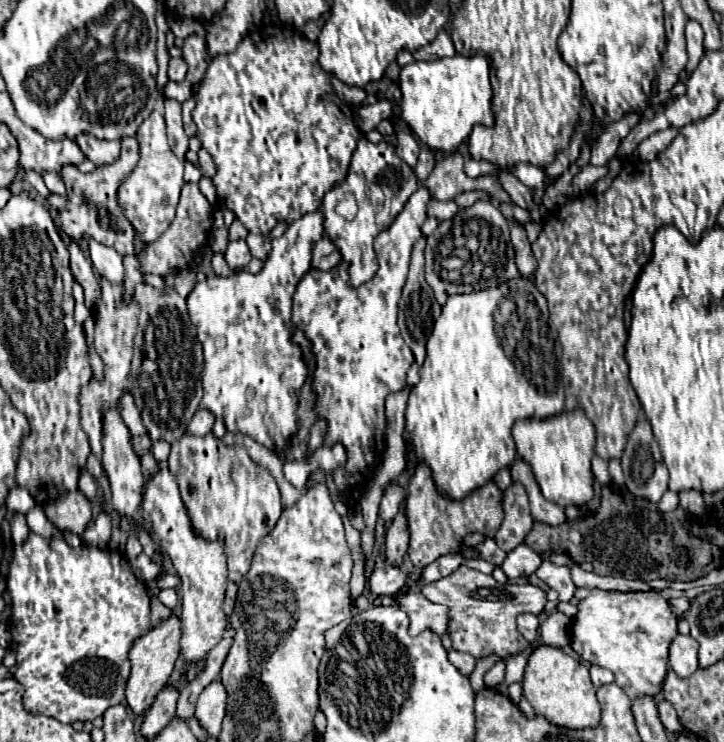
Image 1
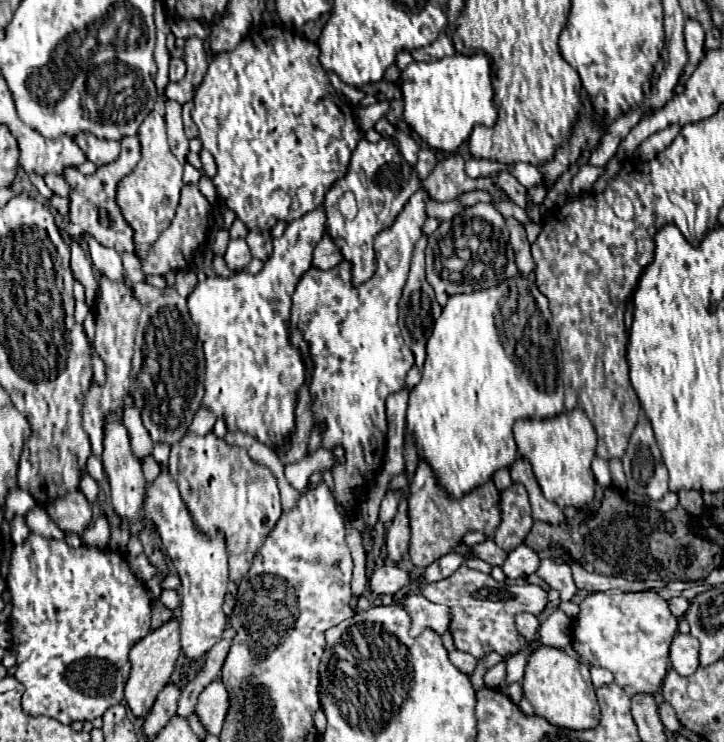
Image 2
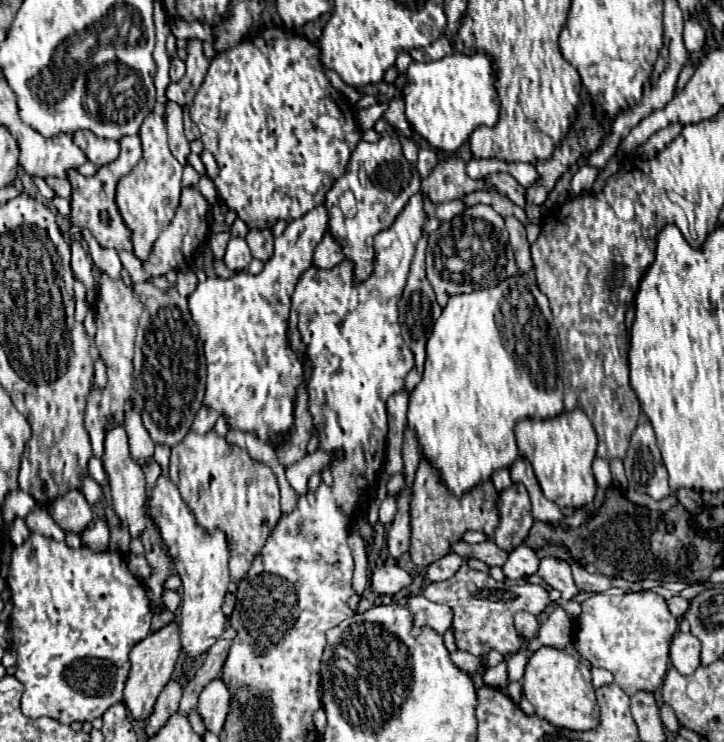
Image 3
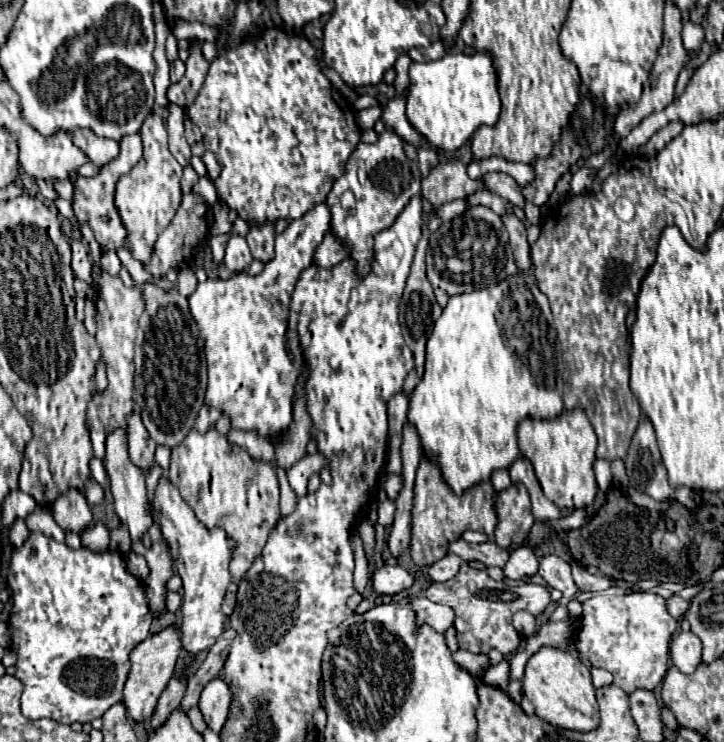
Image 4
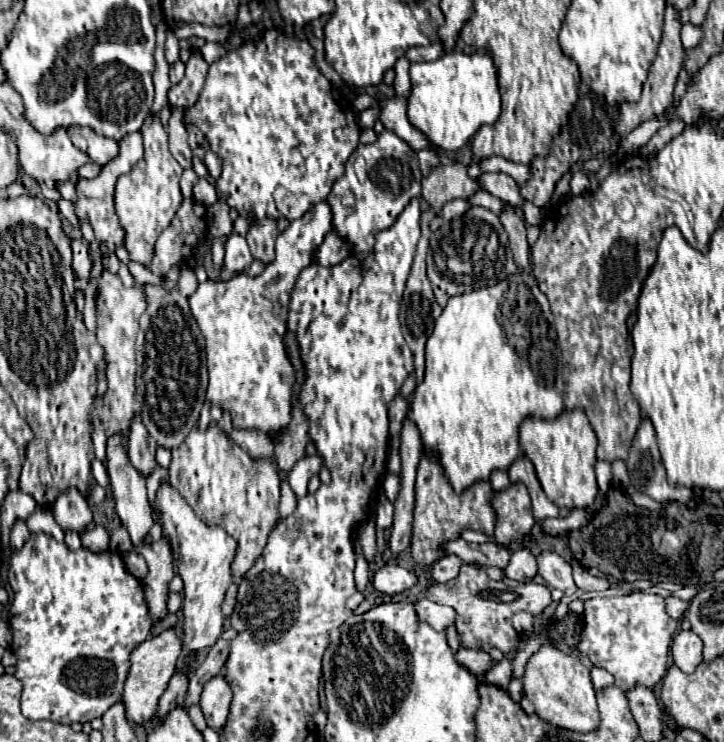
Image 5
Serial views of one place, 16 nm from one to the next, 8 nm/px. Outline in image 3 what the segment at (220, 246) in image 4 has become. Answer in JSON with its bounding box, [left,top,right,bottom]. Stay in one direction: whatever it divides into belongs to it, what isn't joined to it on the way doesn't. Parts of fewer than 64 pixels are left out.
[210,232,230,260]

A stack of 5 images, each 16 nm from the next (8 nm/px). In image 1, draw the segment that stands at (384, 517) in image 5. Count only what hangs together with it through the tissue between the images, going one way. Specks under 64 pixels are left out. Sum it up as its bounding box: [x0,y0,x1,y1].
[380,486,404,522]

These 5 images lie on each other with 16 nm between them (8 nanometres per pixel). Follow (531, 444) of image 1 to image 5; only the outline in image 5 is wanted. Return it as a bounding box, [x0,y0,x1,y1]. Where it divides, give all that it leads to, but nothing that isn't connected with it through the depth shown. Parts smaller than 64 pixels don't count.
[520,410,598,510]

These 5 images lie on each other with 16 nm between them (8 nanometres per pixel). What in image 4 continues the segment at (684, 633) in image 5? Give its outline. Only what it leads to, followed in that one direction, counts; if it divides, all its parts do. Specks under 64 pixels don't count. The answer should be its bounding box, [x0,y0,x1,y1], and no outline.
[670,632,702,674]

